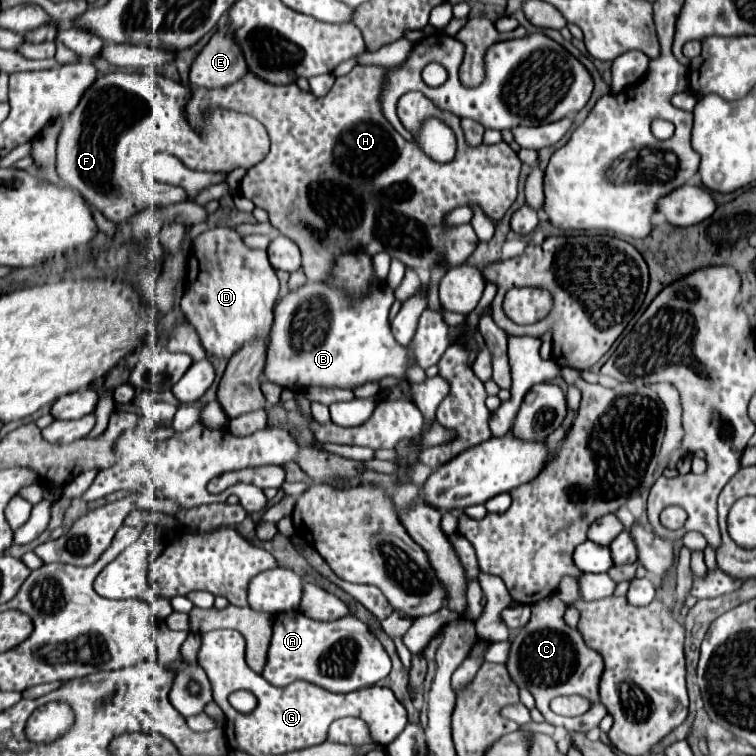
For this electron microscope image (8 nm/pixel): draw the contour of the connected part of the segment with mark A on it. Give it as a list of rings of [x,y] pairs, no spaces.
[[[282,611],[274,615],[268,663],[262,675],[276,687],[308,681],[332,693],[350,693],[378,683],[390,669],[392,663],[382,643],[358,617],[344,615],[336,621],[314,621],[300,611]]]

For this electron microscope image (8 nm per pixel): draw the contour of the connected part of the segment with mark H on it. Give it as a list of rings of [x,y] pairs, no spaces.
[[[356,65],[348,75],[336,77],[334,87],[324,97],[316,97],[298,89],[296,83],[276,87],[252,71],[246,71],[244,77],[226,87],[196,87],[190,103],[186,105],[190,127],[198,131],[204,127],[206,115],[212,109],[246,113],[256,117],[266,127],[270,151],[260,163],[246,171],[240,183],[240,193],[254,201],[256,207],[266,209],[270,223],[300,247],[302,269],[310,281],[324,281],[332,261],[338,255],[358,251],[368,251],[370,255],[388,251],[392,257],[398,257],[412,269],[430,269],[438,261],[448,261],[452,267],[460,265],[476,249],[478,237],[472,225],[446,227],[442,223],[444,215],[456,207],[476,203],[488,213],[490,219],[500,219],[516,199],[522,163],[508,143],[500,141],[496,145],[468,147],[460,129],[460,119],[456,115],[438,111],[438,119],[454,131],[458,147],[452,161],[436,163],[414,141],[406,141],[398,131],[394,131],[394,127],[382,117],[378,103],[384,73],[384,67]]]

